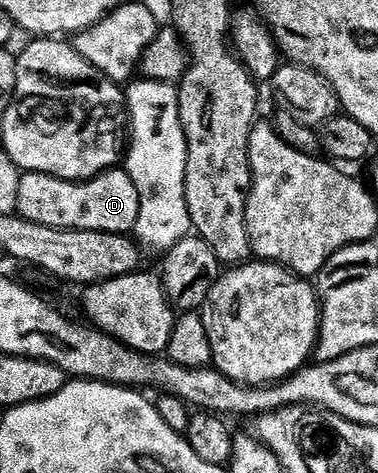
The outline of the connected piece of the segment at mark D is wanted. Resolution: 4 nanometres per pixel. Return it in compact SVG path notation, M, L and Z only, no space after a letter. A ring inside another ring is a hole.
M112 169L94 179L72 181L64 177L42 175L28 171L20 174L17 185L17 214L34 224L50 228L69 228L105 233L131 233L138 217L137 187L126 169ZM75 182L75 183L70 183Z

